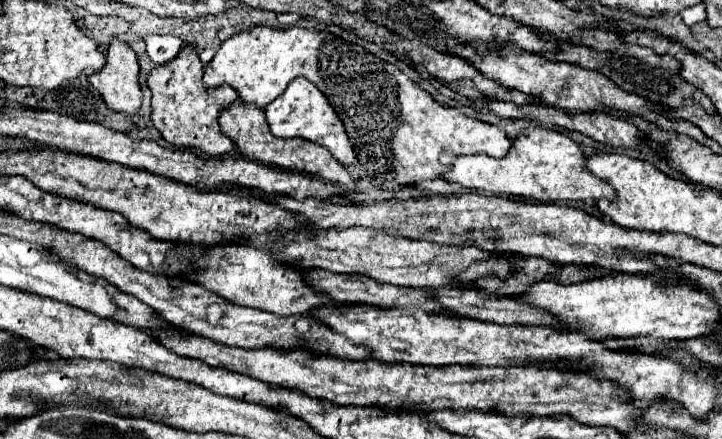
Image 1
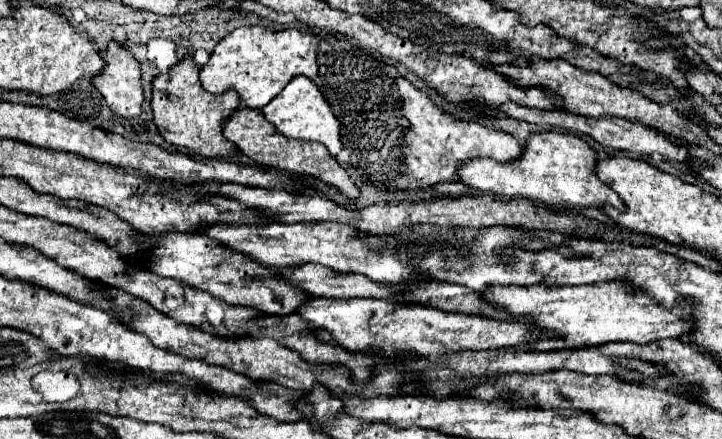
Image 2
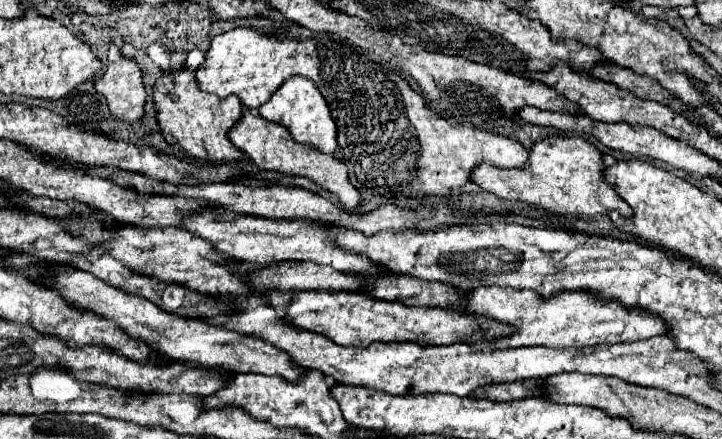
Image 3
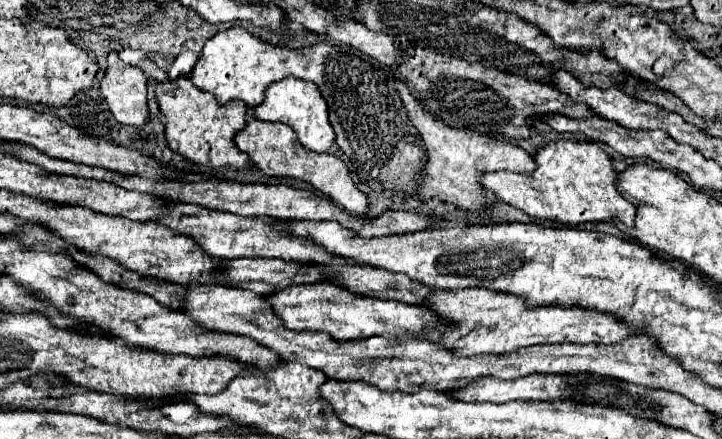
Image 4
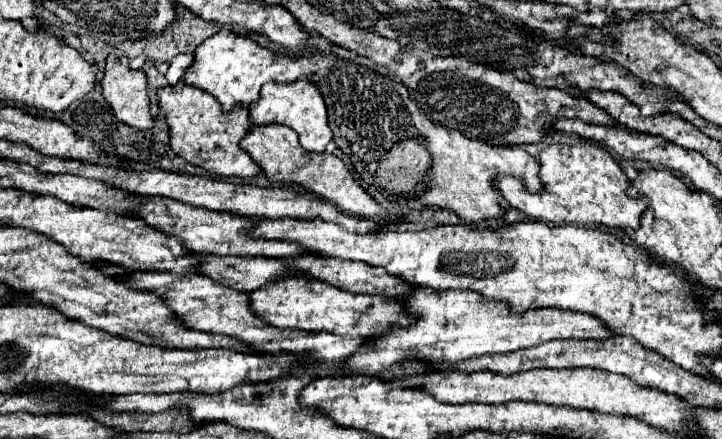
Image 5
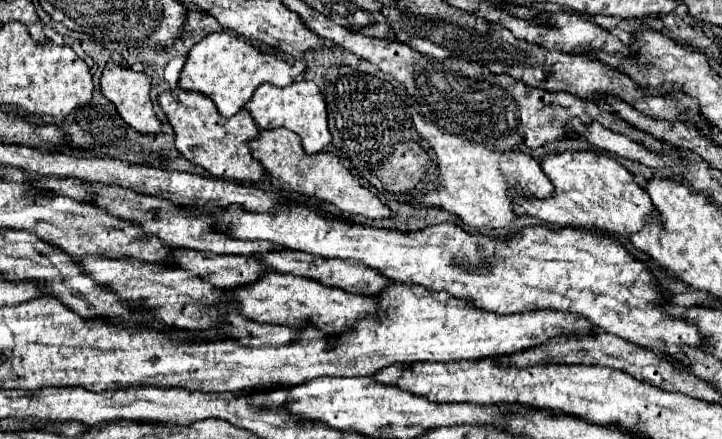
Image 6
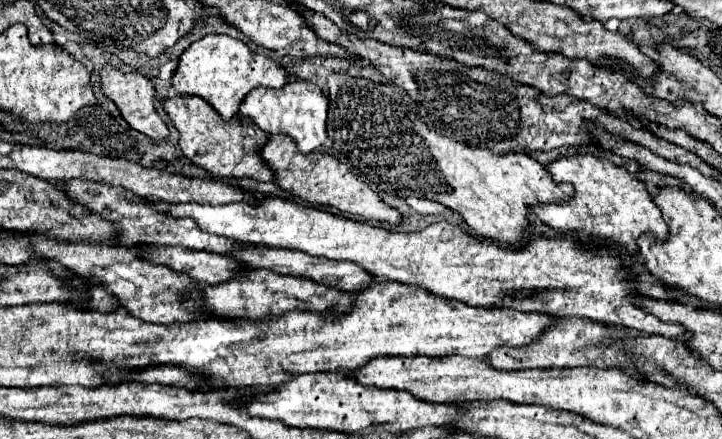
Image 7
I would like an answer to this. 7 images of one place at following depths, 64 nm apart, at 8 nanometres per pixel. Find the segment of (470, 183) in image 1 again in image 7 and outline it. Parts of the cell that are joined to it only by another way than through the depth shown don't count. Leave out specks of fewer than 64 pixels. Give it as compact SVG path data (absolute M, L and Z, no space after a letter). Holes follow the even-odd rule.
M576 154L576 156L562 156L546 166L552 174L554 182L568 182L574 186L574 196L570 202L558 204L540 204L532 208L532 214L538 216L544 224L554 228L560 234L586 234L594 240L614 240L630 254L636 254L636 238L642 232L652 232L658 240L668 238L666 222L660 216L660 210L652 202L650 194L646 192L644 184L632 174L616 166L608 160L600 160L592 154Z

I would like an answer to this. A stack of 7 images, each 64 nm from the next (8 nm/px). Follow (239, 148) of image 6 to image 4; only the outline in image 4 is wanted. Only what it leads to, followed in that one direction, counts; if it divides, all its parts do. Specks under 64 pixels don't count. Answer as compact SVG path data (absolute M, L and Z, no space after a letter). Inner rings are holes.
M178 76L176 80L166 80L156 86L156 102L164 116L168 146L182 154L186 160L210 168L250 168L248 154L240 152L234 144L234 134L244 128L248 108L240 100L230 100L226 106L218 104L208 92L198 90L190 76Z

